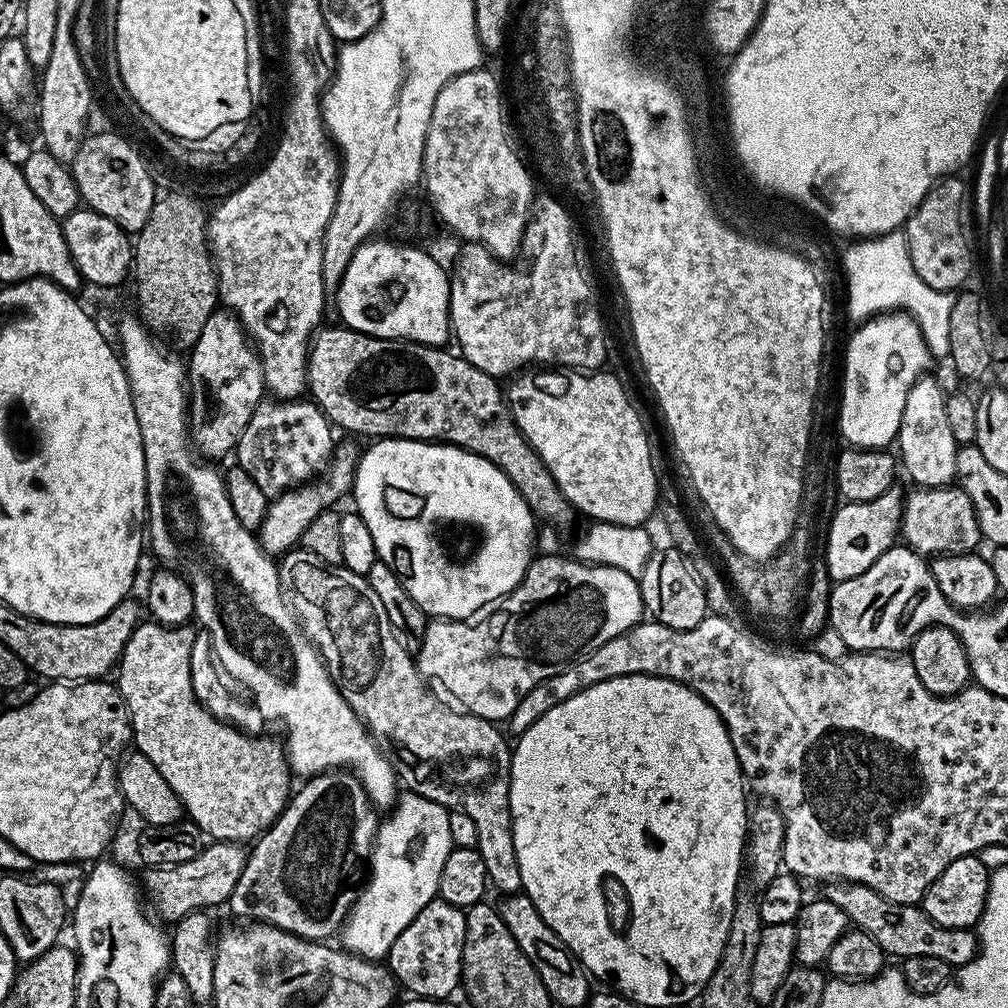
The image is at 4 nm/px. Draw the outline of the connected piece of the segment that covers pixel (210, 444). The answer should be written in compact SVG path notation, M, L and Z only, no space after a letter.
M217 310L206 318L198 342L194 342L186 360L186 388L190 393L190 435L195 447L209 461L217 462L235 449L242 430L265 399L264 367L260 353L231 311Z

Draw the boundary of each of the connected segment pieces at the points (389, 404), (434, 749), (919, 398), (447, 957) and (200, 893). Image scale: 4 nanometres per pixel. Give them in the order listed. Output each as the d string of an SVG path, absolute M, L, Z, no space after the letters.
M343 326L323 328L310 341L306 388L314 403L337 429L345 428L348 431L345 433L356 438L372 436L368 438L427 440L464 448L501 468L526 502L533 517L541 521L544 519L556 528L571 526L574 517L572 503L560 493L559 486L546 470L542 458L512 421L505 389L496 385L499 384L497 377L478 370L478 366L465 360L463 355L455 351L447 352L449 349L444 346L416 344L413 340L383 340Z
M289 550L283 553L282 559L278 564L281 577L292 587L292 596L290 592L290 603L292 611L295 612L297 620L300 621L300 627L308 635L308 641L320 653L320 657L324 660L324 665L328 667L328 672L332 675L332 681L339 688L342 698L346 698L346 702L350 706L350 710L354 710L354 714L368 729L372 735L372 740L380 747L383 756L392 763L392 768L396 771L399 783L404 784L409 793L421 796L427 800L438 802L444 808L455 810L457 812L465 812L470 814L470 818L474 818L474 826L478 826L478 847L482 854L482 862L486 865L486 874L488 875L489 885L493 889L497 888L500 894L516 894L522 889L522 870L518 870L518 858L514 850L514 834L512 833L512 812L508 809L508 799L510 798L510 782L512 781L512 748L510 744L504 741L505 733L499 732L497 725L491 720L483 720L482 717L474 715L467 710L461 710L459 707L453 706L451 703L443 704L430 689L427 688L425 677L421 676L420 669L416 667L413 653L404 649L402 641L396 637L398 632L397 625L390 622L390 618L386 614L386 606L382 606L382 598L378 598L378 594L374 594L374 590L368 585L365 577L359 576L351 572L349 568L343 566L325 566L315 559L309 557L308 553L303 550Z
M925 374L910 386L910 394L906 394L906 407L902 409L902 422L900 423L900 435L898 445L898 460L908 471L908 476L913 481L913 485L922 488L947 488L956 479L956 450L957 443L954 434L950 434L950 422L946 418L944 409L945 389L940 389L938 381L932 377L932 374Z
M442 899L431 900L429 904L394 938L386 957L386 966L392 971L401 989L409 988L411 995L426 1000L447 1001L452 991L462 984L464 966L464 939L466 938L465 909L450 906Z
M222 840L209 843L202 854L198 854L198 858L190 858L190 862L173 864L167 868L145 867L142 888L147 903L156 907L157 917L165 916L169 922L180 920L191 912L211 909L211 904L223 905L230 898L234 886L238 886L238 878L247 861L248 852L243 843Z

